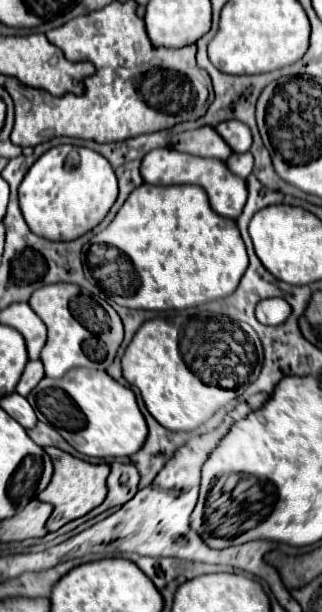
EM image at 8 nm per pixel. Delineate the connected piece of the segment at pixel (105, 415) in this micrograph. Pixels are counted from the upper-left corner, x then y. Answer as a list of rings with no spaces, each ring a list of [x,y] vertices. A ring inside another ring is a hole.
[[[72,368],[68,374],[64,374],[58,380],[44,378],[28,396],[28,400],[34,400],[34,408],[58,430],[58,434],[74,446],[78,452],[86,456],[96,456],[96,458],[122,458],[122,456],[132,456],[140,446],[146,442],[148,428],[146,420],[136,404],[136,396],[130,388],[118,384],[112,376],[108,376],[102,370],[88,370],[88,368]]]

